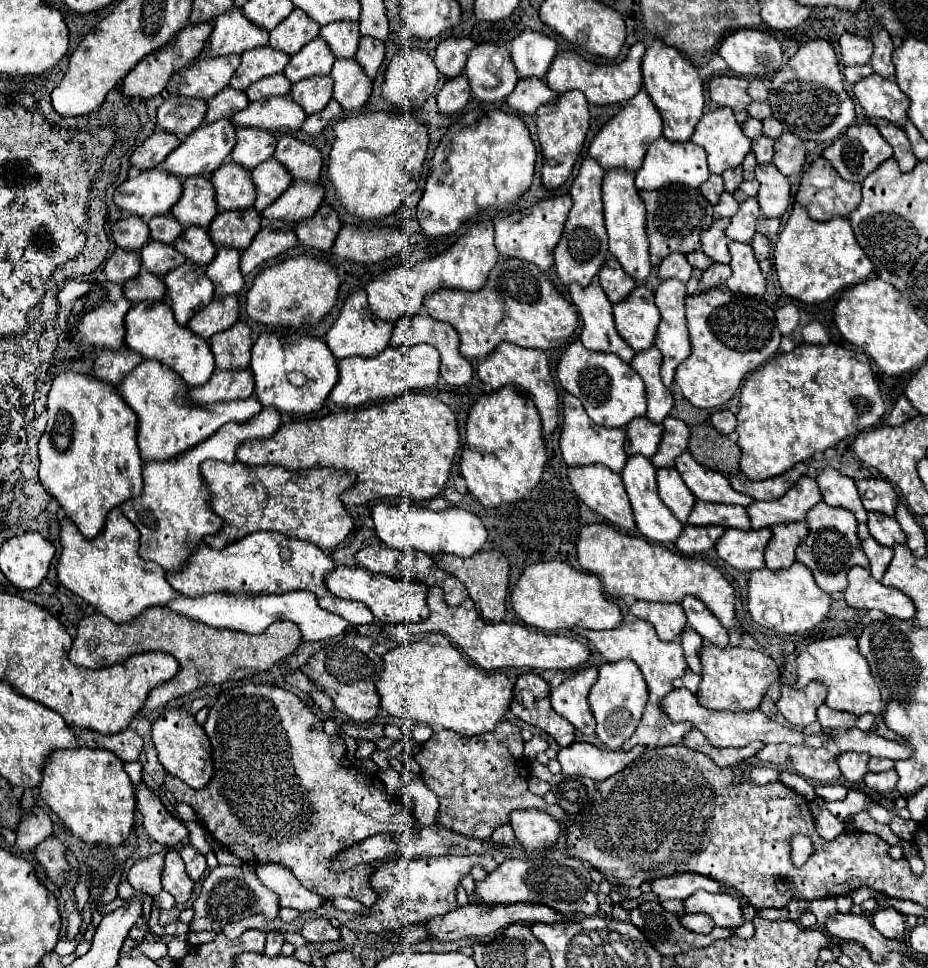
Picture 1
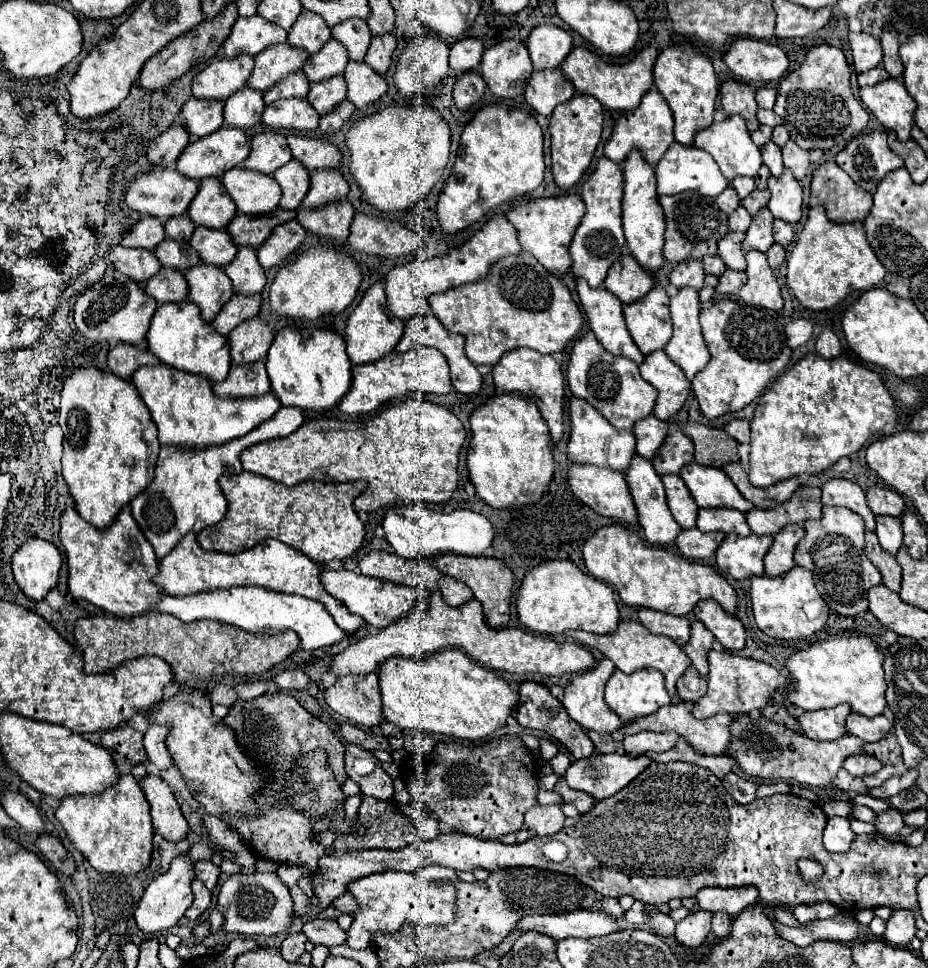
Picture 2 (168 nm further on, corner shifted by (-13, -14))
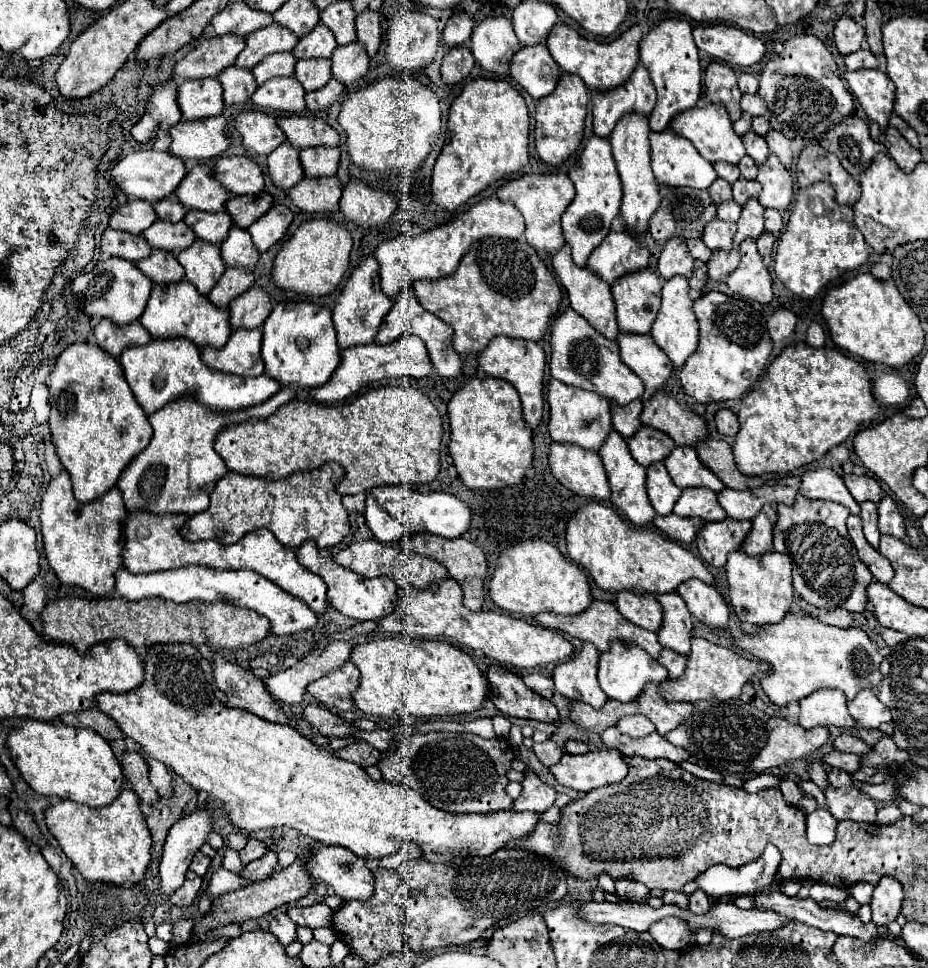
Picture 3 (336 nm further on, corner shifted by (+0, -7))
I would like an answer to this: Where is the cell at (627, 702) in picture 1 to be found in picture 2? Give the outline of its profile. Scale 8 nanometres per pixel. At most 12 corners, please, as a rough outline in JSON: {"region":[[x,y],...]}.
{"region":[[655,668],[615,670],[605,702],[623,720],[673,702]]}

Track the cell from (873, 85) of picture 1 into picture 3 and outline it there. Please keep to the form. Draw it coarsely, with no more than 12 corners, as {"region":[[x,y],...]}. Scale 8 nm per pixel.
{"region":[[878,69],[844,77],[866,115],[884,131],[896,91]]}

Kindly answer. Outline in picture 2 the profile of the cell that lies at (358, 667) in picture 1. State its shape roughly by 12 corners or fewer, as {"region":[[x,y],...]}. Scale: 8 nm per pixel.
{"region":[[343,676],[323,696],[357,726],[383,718],[379,676]]}

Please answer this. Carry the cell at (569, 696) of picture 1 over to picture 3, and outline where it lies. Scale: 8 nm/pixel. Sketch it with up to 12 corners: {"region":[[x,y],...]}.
{"region":[[584,643],[552,679],[570,701],[602,709],[608,697],[596,679],[600,651]]}

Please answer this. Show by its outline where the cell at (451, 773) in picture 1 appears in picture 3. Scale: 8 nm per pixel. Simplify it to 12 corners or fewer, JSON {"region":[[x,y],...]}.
{"region":[[470,733],[412,735],[378,763],[456,815],[508,811],[514,749]]}

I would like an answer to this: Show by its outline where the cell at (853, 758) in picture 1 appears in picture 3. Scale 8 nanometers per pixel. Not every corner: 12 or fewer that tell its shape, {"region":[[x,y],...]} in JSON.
{"region":[[840,735],[834,749],[860,757],[870,753],[864,741],[850,735]]}

